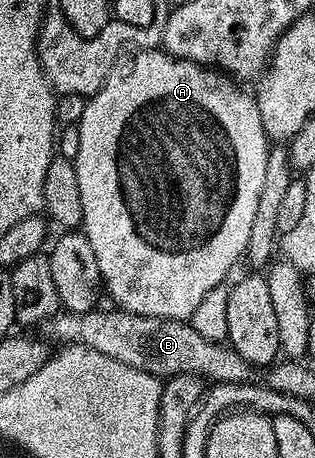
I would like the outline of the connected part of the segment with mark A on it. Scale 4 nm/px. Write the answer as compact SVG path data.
M157 47L138 52L136 56L125 74L120 71L110 73L104 87L86 100L83 115L76 124L79 155L73 160L73 165L83 203L83 232L91 243L91 251L95 251L104 292L108 296L110 293L122 310L141 316L188 322L203 297L222 284L226 280L224 277L232 271L233 264L246 256L251 239L251 222L255 220L255 211L259 208L259 191L263 191L263 174L267 171L271 142L263 131L263 119L259 119L256 100L250 94L248 97L232 76L207 65L184 61L182 57L172 57Z

